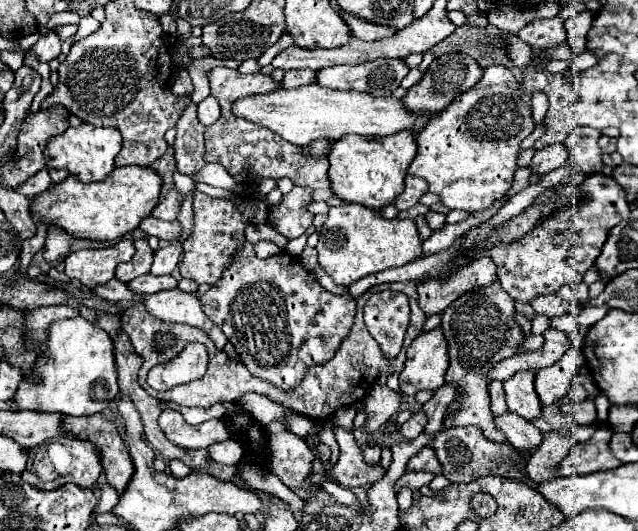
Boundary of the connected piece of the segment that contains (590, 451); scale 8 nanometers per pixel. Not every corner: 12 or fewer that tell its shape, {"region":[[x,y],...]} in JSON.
{"region":[[601,428],[573,444],[557,476],[585,476],[617,468],[609,452],[611,432]]}

